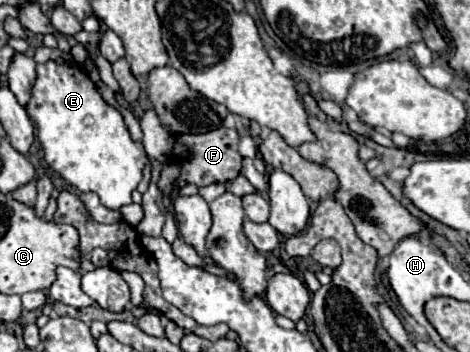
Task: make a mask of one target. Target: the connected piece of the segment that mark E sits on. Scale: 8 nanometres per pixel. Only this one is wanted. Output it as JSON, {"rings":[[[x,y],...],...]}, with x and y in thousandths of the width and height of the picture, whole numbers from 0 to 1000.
{"rings":[[[102,170],[81,182],[77,210],[55,313],[81,364],[102,472],[170,545],[204,545],[226,591],[281,580],[281,545],[302,511],[315,443],[302,403],[281,398],[255,313],[217,284],[200,233],[162,182]]]}

